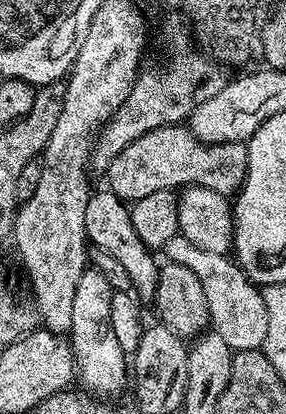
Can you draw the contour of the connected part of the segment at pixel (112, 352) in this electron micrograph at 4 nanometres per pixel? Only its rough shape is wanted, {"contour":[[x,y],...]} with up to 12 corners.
{"contour":[[93,267],[73,294],[69,334],[88,394],[119,393],[129,361],[110,319],[116,290]]}

